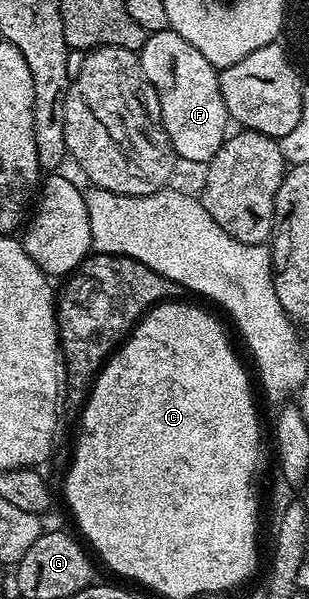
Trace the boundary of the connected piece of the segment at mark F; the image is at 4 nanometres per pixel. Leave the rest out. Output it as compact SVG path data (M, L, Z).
M171 29L151 32L138 54L140 56L140 70L147 86L149 83L156 90L157 97L160 98L158 119L168 134L173 151L183 162L185 159L188 163L207 165L214 157L214 153L218 153L218 149L230 131L228 110L222 101L217 68L212 67L210 61L206 61L206 57L202 57L202 53L198 53L198 49L194 49L194 45L190 45L190 41L186 41Z

